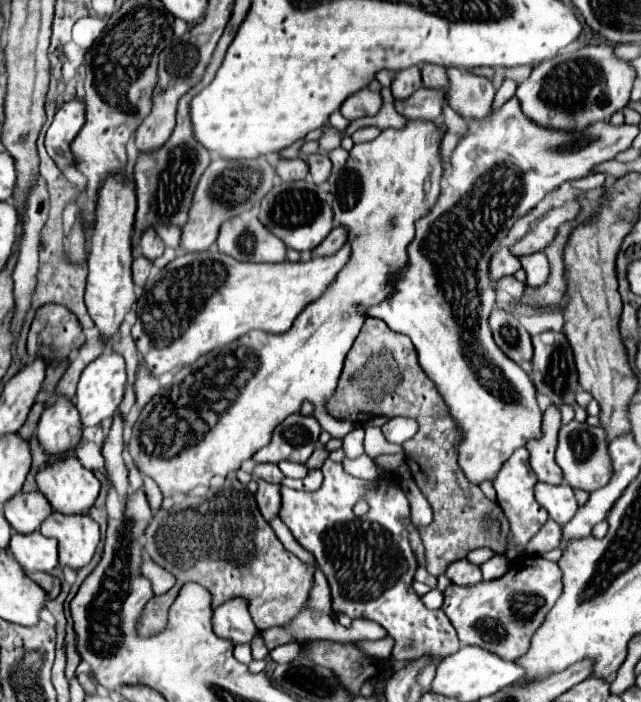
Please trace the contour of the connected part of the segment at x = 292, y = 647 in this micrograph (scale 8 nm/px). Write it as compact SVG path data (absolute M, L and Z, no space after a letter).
M284 644L284 646L278 646L274 650L270 650L270 658L278 664L286 664L286 662L292 662L296 656L300 656L300 644Z

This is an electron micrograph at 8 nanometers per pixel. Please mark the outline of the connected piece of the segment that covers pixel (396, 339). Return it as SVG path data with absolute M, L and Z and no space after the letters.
M366 318L346 356L338 388L326 402L326 410L338 420L350 420L358 426L376 416L408 416L418 422L416 442L406 442L404 450L410 472L434 510L432 526L420 530L426 546L426 570L430 574L444 574L450 562L466 558L466 554L476 548L490 548L494 554L506 554L510 548L508 518L498 502L484 498L482 490L460 472L460 464L456 462L460 428L450 416L434 382L420 368L416 350L404 334L392 332L386 322L378 318Z

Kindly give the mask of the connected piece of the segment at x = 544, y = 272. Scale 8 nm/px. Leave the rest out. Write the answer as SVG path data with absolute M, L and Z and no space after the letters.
M536 252L536 254L524 256L524 258L520 258L520 262L522 262L522 268L528 274L526 284L530 288L540 288L544 282L548 282L550 266L548 266L548 260L546 260L544 252Z

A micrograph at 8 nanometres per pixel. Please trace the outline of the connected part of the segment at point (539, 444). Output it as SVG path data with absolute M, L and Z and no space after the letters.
M550 404L544 412L542 438L530 440L526 444L526 448L530 452L530 466L532 466L534 474L538 476L540 482L546 482L546 484L562 484L562 480L564 480L564 474L554 460L558 428L560 428L560 408Z

